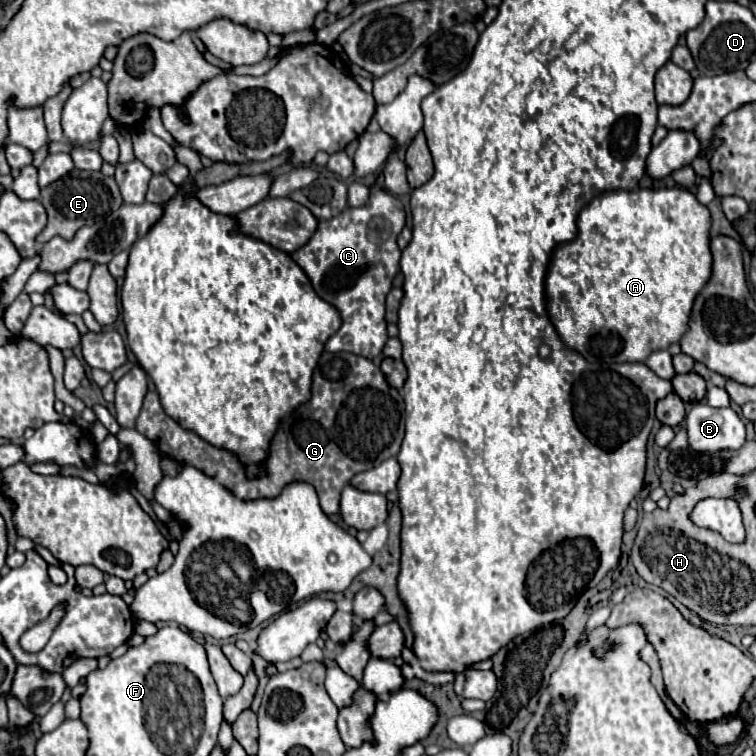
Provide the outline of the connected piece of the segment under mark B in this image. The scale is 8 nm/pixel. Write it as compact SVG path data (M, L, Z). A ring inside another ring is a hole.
M695 403L685 415L685 429L687 429L689 447L699 453L739 449L745 443L745 423L731 407L715 409L715 407L709 407L707 403Z

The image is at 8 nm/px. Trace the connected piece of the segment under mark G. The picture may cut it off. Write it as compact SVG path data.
M323 353L313 373L311 401L297 407L279 423L265 463L265 477L249 481L243 465L233 453L217 449L195 433L179 427L165 415L155 391L145 395L137 431L151 439L161 455L171 457L181 465L193 465L207 477L217 479L241 501L273 499L285 485L303 481L315 487L323 513L331 515L339 513L341 489L353 475L373 469L399 453L403 441L403 411L405 403L401 393L385 381L385 375L373 361L353 353Z

